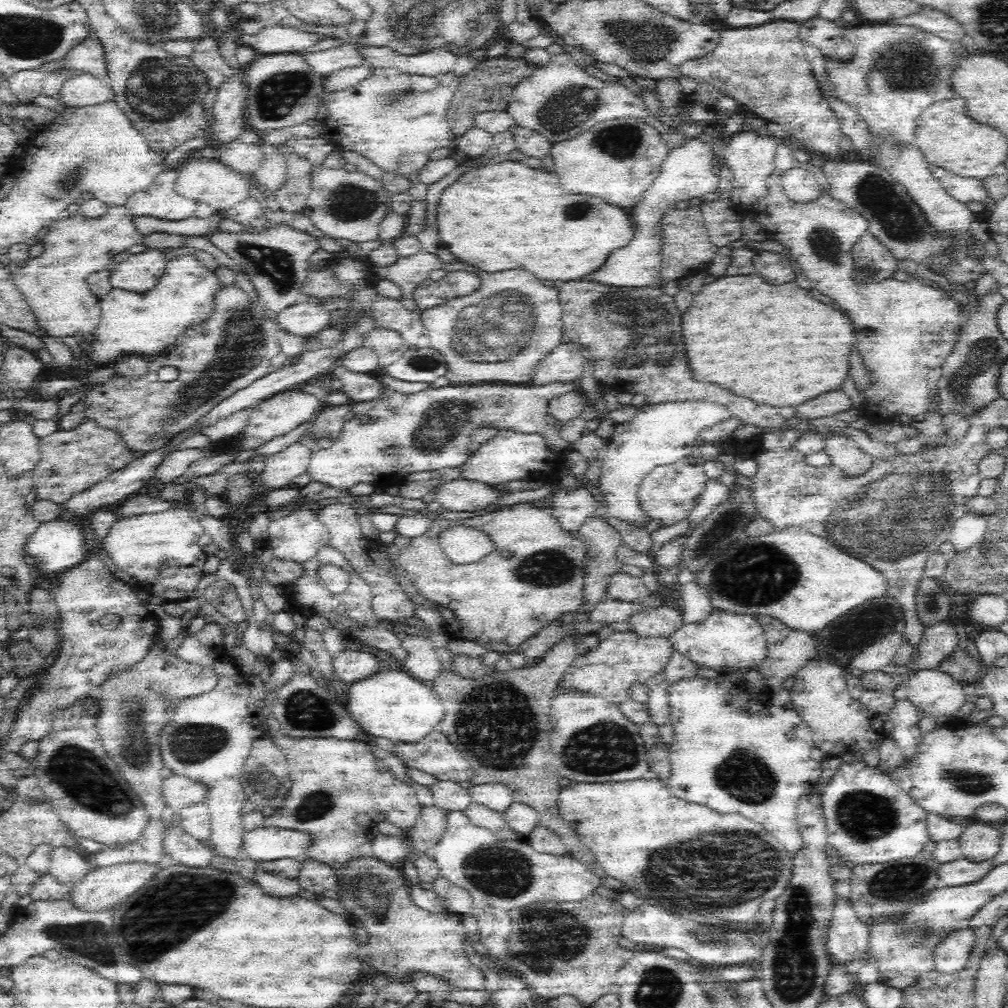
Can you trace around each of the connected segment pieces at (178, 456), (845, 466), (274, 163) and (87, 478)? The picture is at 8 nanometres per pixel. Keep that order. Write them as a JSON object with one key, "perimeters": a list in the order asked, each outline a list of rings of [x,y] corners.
{"perimeters":[[[[198,448],[178,449],[168,453],[168,456],[164,458],[164,462],[160,464],[160,468],[156,470],[155,487],[160,487],[164,483],[173,482],[174,479],[181,477],[192,462],[196,462],[202,457],[202,449]]],[[[831,434],[824,438],[825,451],[831,465],[836,466],[845,476],[858,478],[872,468],[873,459],[858,445],[842,434]]],[[[260,142],[263,152],[263,161],[255,172],[255,179],[264,188],[274,192],[278,190],[285,181],[287,160],[280,146],[268,145]]],[[[85,418],[76,428],[39,438],[41,458],[32,470],[33,490],[37,500],[65,504],[72,496],[81,494],[134,461],[134,453],[121,436],[98,426],[95,420]]]]}

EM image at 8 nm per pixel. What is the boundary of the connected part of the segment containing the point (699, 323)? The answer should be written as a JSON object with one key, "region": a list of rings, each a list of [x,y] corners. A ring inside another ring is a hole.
{"region":[[[750,274],[746,276],[723,276],[718,278],[716,282],[703,285],[702,290],[694,296],[694,304],[686,310],[686,314],[682,316],[682,338],[684,338],[684,346],[686,356],[688,356],[688,364],[694,377],[694,380],[704,382],[712,382],[718,384],[730,392],[734,392],[736,396],[744,396],[754,400],[756,404],[768,405],[774,408],[782,408],[782,406],[800,406],[810,398],[816,398],[824,392],[830,392],[840,389],[844,379],[849,374],[850,350],[854,346],[857,336],[855,329],[852,330],[852,324],[846,320],[838,310],[834,310],[832,306],[812,298],[804,288],[798,288],[795,282],[788,282],[782,286],[772,286],[758,274]]]}

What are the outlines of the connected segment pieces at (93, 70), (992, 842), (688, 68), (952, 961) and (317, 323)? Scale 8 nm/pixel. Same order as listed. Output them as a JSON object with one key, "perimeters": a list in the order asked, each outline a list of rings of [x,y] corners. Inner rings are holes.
{"perimeters":[[[[96,35],[86,37],[72,52],[61,60],[62,68],[88,73],[96,78],[108,78],[108,68],[102,42]]],[[[986,823],[969,825],[960,835],[962,856],[971,861],[991,861],[998,854],[1001,832]]],[[[785,21],[768,22],[756,28],[728,29],[720,32],[720,41],[712,52],[702,58],[690,60],[678,67],[679,76],[707,82],[719,90],[719,94],[730,96],[739,107],[764,121],[776,123],[786,132],[790,132],[798,142],[802,142],[811,152],[821,152],[836,156],[842,154],[840,142],[845,138],[841,132],[839,119],[834,115],[828,101],[822,97],[820,85],[814,77],[814,71],[804,52],[805,44],[800,40],[800,23]]],[[[972,928],[950,933],[934,952],[936,971],[947,974],[960,972],[966,967],[975,942],[976,936]]],[[[302,299],[300,302],[278,312],[277,327],[300,337],[313,339],[321,330],[328,327],[330,315],[326,307],[316,300]]]]}

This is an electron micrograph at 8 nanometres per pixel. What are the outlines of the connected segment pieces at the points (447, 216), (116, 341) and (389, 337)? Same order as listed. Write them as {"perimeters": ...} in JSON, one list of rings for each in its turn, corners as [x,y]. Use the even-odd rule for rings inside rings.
{"perimeters":[[[[505,160],[504,162],[496,162],[496,164],[480,165],[476,170],[466,172],[464,176],[460,176],[458,182],[454,182],[452,186],[448,186],[442,192],[442,198],[437,206],[437,229],[439,230],[439,239],[444,248],[452,253],[457,261],[464,262],[479,268],[484,272],[494,273],[502,272],[502,270],[512,270],[512,268],[522,268],[532,272],[534,276],[538,276],[538,281],[555,281],[567,282],[572,280],[585,279],[586,274],[590,272],[598,272],[598,268],[602,266],[609,254],[616,251],[617,248],[625,247],[633,237],[633,222],[629,211],[615,207],[613,204],[606,204],[605,200],[598,200],[594,196],[572,196],[566,194],[560,186],[558,186],[558,178],[554,174],[548,172],[540,172],[534,168],[528,168],[528,165],[520,163],[520,161]]],[[[178,255],[165,264],[162,278],[153,289],[133,297],[121,288],[112,288],[99,300],[101,304],[101,319],[97,329],[91,337],[91,358],[98,361],[99,365],[109,365],[123,355],[156,354],[164,350],[169,344],[175,344],[177,338],[186,332],[190,326],[204,322],[214,312],[214,294],[222,288],[223,284],[198,261],[195,255]]],[[[382,327],[372,329],[361,346],[373,350],[378,355],[380,367],[394,364],[409,349],[398,331]]]]}

